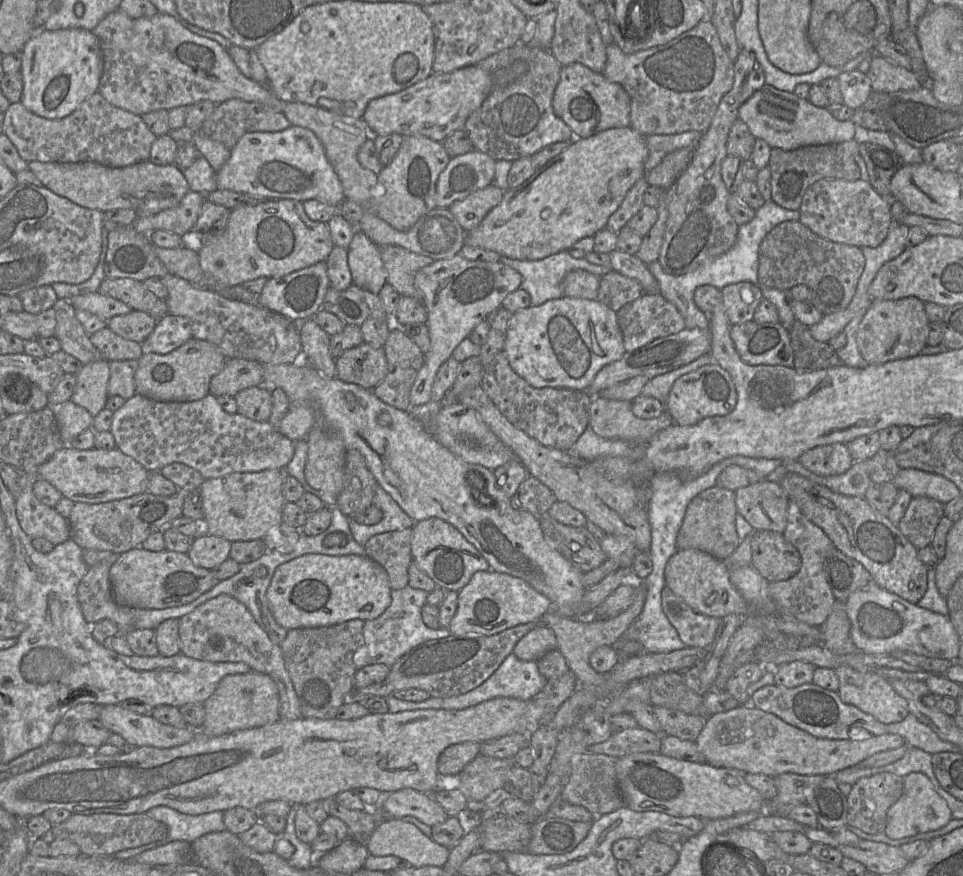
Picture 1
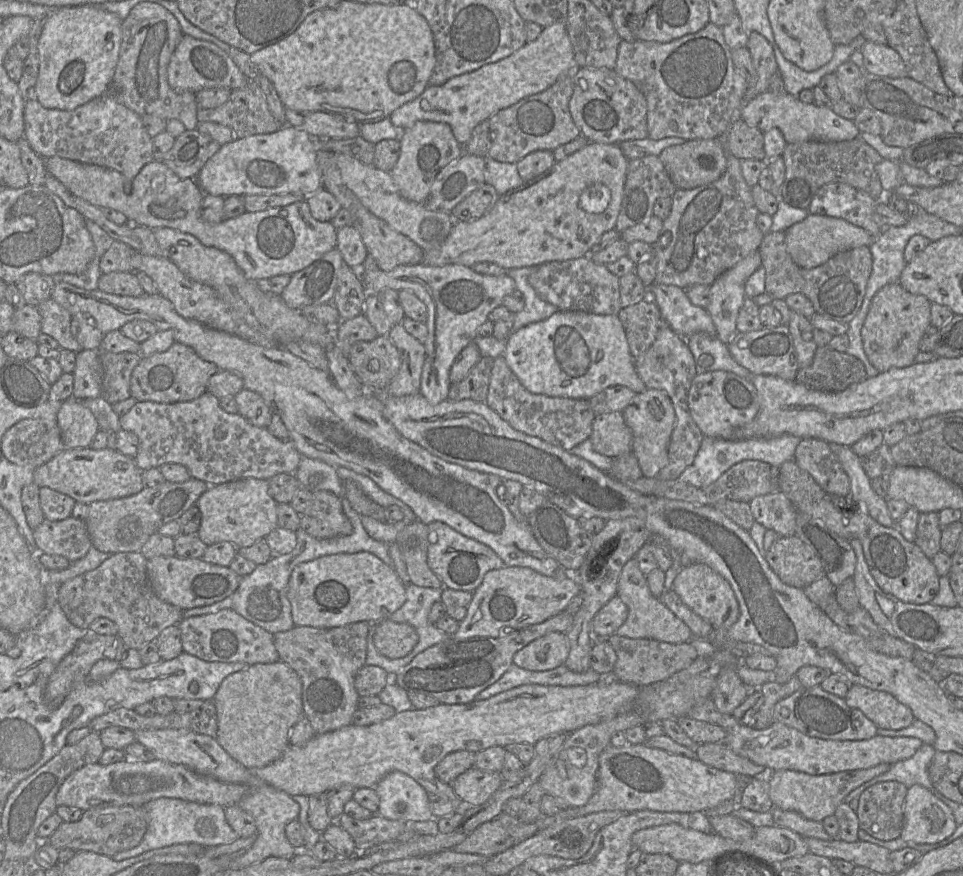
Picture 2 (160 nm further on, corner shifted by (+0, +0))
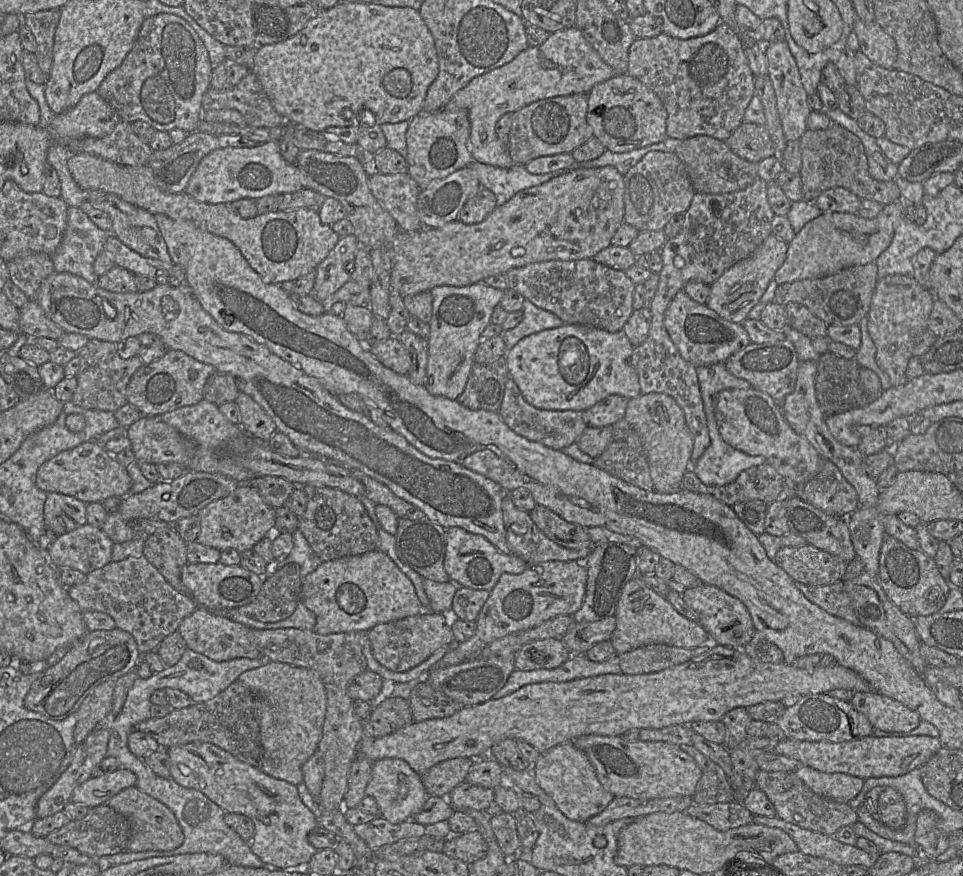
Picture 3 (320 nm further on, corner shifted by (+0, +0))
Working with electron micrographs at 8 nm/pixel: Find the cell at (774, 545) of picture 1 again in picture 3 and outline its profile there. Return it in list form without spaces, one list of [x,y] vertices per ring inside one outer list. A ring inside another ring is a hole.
[[[811,544],[782,546],[774,563],[795,582],[826,586],[842,580],[848,563]]]

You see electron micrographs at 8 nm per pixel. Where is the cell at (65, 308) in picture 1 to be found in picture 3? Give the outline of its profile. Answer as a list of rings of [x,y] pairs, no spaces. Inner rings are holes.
[[[28,300],[19,308],[21,334],[31,339],[46,337],[58,340],[65,331],[53,322],[35,300]]]

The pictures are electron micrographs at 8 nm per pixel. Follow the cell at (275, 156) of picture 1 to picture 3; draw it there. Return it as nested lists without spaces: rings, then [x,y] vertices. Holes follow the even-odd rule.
[[[268,141],[255,147],[227,147],[211,151],[200,161],[185,192],[197,201],[219,204],[242,198],[256,200],[267,195],[296,192],[302,188],[297,165],[282,157],[278,141]]]

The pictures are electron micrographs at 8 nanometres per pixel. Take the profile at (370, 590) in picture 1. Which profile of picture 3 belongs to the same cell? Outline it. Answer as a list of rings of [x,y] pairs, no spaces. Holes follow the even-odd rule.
[[[378,549],[322,562],[316,570],[304,577],[301,602],[315,614],[314,631],[322,635],[349,631],[368,632],[377,624],[415,616],[424,613],[425,609],[412,581],[387,554]]]

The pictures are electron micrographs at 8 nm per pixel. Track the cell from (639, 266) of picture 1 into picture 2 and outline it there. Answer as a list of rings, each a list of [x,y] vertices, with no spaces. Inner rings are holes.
[[[653,284],[648,294],[658,306],[664,322],[678,336],[686,339],[699,332],[716,336],[711,316],[706,309],[690,302],[686,290],[673,285]]]

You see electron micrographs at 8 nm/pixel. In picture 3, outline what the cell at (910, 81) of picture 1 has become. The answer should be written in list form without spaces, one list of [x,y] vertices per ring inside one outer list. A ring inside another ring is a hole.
[[[856,16],[854,33],[858,38],[861,52],[874,64],[894,69],[898,55],[895,40],[875,23],[865,23]]]

